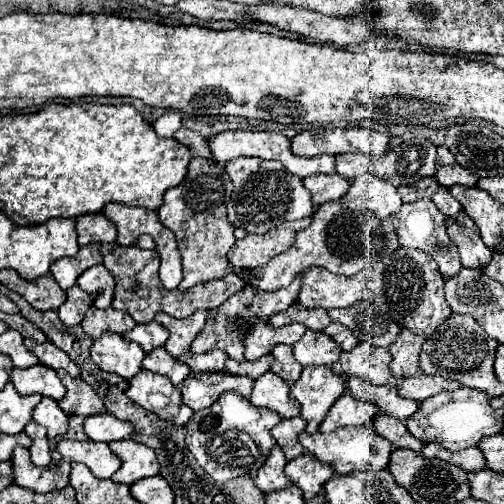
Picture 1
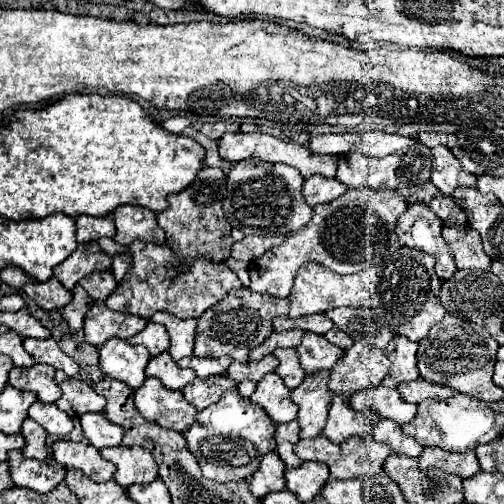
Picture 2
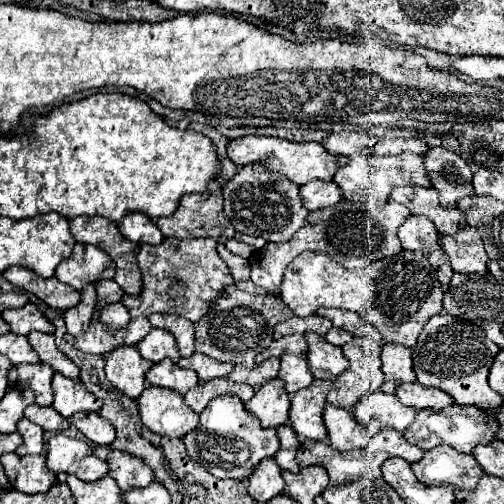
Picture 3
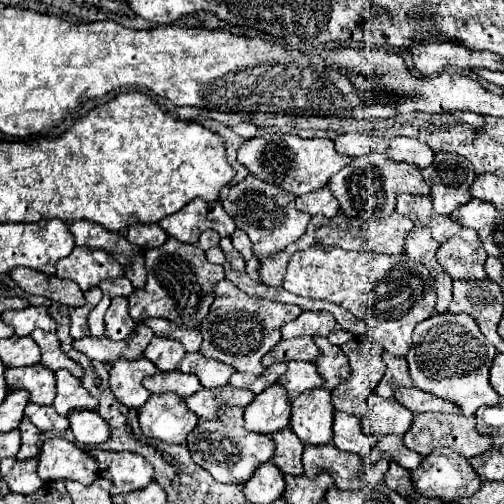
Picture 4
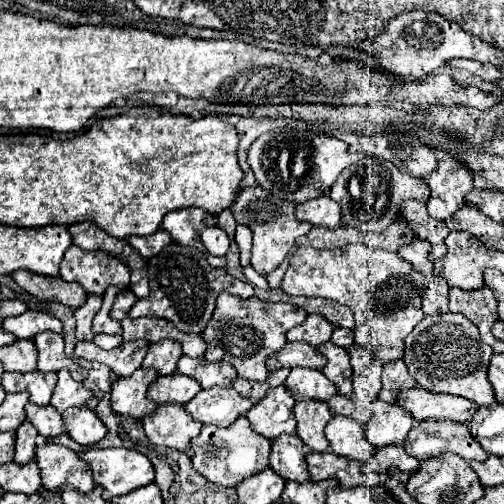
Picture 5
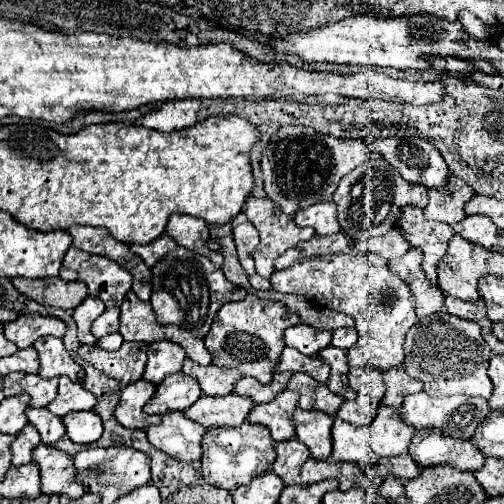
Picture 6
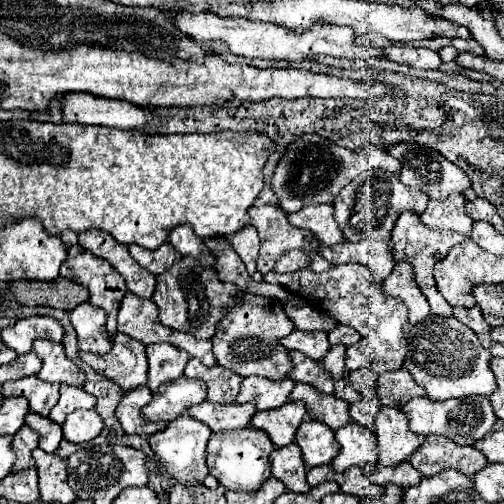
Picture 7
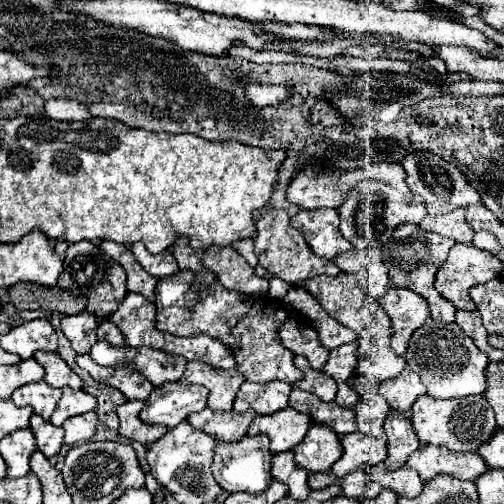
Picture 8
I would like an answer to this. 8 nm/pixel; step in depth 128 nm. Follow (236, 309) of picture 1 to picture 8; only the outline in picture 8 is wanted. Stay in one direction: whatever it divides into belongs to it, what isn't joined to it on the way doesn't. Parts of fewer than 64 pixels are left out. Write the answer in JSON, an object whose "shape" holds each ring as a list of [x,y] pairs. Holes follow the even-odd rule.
{"shape":[[[262,296],[258,300],[254,300],[248,314],[244,314],[244,318],[240,318],[238,324],[232,328],[232,336],[236,338],[236,346],[230,352],[236,360],[236,370],[246,380],[260,382],[260,384],[266,384],[272,380],[282,380],[292,386],[298,380],[302,380],[302,372],[294,366],[294,354],[288,352],[278,340],[278,330],[280,330],[280,324],[284,324],[286,316],[288,314],[284,308],[276,308],[272,298]]]}

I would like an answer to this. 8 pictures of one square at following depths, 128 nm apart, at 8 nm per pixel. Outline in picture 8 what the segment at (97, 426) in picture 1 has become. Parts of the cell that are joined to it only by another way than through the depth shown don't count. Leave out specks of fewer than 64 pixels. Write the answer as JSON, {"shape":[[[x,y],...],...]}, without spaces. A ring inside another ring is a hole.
{"shape":[[[86,412],[86,414],[80,414],[80,416],[68,418],[68,420],[62,424],[62,428],[64,428],[64,432],[66,432],[64,444],[76,446],[76,444],[88,442],[88,440],[94,436],[94,432],[96,432],[96,424],[98,424],[96,412]]]}

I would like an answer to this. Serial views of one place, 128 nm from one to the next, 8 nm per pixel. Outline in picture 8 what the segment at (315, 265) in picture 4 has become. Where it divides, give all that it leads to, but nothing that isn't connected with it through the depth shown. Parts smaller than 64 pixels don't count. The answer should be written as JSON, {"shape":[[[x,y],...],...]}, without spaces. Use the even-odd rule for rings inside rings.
{"shape":[[[340,272],[338,276],[314,276],[304,282],[304,288],[318,300],[318,304],[328,312],[328,316],[352,328],[358,334],[357,373],[374,376],[376,380],[382,382],[402,372],[406,362],[402,356],[396,356],[396,352],[392,352],[390,348],[390,338],[392,338],[390,316],[384,312],[384,308],[380,308],[378,300],[368,296],[356,284],[356,276],[352,276],[352,272]]]}

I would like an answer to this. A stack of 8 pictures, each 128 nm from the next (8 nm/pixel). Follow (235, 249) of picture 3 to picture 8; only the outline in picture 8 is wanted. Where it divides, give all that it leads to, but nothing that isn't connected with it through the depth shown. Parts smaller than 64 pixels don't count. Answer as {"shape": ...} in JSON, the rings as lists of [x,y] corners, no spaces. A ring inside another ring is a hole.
{"shape":[[[254,238],[240,240],[240,242],[234,244],[234,248],[236,248],[244,258],[246,258],[246,262],[248,262],[250,266],[258,265],[258,258],[256,258],[256,254],[254,254]]]}

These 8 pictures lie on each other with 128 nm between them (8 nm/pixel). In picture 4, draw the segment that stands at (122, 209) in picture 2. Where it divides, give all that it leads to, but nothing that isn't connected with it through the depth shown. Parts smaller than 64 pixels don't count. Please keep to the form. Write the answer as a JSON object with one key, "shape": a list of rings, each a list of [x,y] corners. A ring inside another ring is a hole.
{"shape":[[[132,224],[126,228],[128,242],[136,246],[162,246],[168,238],[168,234],[158,224]]]}

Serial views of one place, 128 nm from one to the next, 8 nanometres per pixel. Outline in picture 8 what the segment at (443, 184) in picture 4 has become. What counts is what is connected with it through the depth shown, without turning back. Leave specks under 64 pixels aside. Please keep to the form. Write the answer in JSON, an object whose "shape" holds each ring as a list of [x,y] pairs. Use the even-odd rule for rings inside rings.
{"shape":[[[458,208],[456,212],[450,214],[426,214],[422,228],[430,232],[438,232],[442,236],[452,236],[456,242],[462,244],[472,242],[474,236],[472,226],[464,218],[464,208]]]}

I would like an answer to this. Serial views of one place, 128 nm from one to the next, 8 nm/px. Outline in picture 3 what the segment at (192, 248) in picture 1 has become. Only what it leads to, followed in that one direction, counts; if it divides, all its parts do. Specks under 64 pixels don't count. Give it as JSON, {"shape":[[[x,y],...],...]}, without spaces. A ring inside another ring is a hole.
{"shape":[[[218,180],[210,182],[210,192],[184,194],[176,212],[168,218],[158,218],[156,224],[166,238],[212,238],[218,244],[226,244],[234,236],[234,228],[222,212],[222,186]]]}

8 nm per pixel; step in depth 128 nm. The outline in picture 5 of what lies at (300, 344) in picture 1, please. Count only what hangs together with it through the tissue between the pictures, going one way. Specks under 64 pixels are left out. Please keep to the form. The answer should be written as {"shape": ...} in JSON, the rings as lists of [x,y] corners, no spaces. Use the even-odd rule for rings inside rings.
{"shape":[[[332,342],[320,344],[318,350],[328,360],[328,364],[322,368],[322,372],[330,382],[334,382],[338,394],[352,392],[352,382],[350,382],[352,380],[352,368],[348,362],[348,352],[340,346],[334,346]]]}

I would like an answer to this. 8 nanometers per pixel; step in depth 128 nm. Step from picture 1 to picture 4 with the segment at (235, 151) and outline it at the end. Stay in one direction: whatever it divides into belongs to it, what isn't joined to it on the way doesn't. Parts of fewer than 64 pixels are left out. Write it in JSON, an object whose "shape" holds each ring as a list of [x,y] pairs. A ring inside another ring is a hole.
{"shape":[[[264,134],[244,142],[244,146],[238,150],[238,162],[246,166],[254,176],[270,184],[280,184],[286,192],[300,196],[326,186],[330,176],[350,164],[352,158],[340,156],[334,150],[334,142],[328,138],[304,140],[292,134]]]}

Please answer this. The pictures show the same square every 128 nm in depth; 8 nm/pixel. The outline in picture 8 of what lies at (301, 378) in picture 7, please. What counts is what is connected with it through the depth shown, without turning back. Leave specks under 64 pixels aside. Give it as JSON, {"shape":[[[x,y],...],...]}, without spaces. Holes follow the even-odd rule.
{"shape":[[[296,356],[294,364],[304,372],[304,378],[300,380],[300,384],[296,384],[296,388],[312,392],[324,402],[332,402],[334,400],[334,396],[336,396],[336,382],[330,376],[326,376],[322,370],[314,370],[308,364],[308,360],[304,360],[304,356]]]}

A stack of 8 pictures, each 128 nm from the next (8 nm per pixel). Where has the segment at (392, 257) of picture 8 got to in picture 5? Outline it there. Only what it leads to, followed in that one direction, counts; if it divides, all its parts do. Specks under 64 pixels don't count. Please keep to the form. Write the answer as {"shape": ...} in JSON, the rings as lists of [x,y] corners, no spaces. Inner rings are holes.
{"shape":[[[406,200],[402,204],[400,214],[408,222],[408,226],[414,230],[414,234],[418,238],[428,240],[432,244],[432,250],[430,250],[432,260],[438,260],[438,258],[442,258],[446,254],[444,238],[450,234],[450,230],[446,226],[446,222],[428,216],[426,204],[416,202],[416,200]]]}

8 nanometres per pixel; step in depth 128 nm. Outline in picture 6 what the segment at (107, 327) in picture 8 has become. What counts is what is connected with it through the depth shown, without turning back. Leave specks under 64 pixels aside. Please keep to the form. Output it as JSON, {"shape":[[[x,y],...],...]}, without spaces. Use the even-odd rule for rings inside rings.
{"shape":[[[124,342],[120,350],[106,352],[98,346],[80,346],[78,356],[92,364],[96,370],[118,380],[122,386],[142,378],[146,366],[148,344],[144,342]]]}

